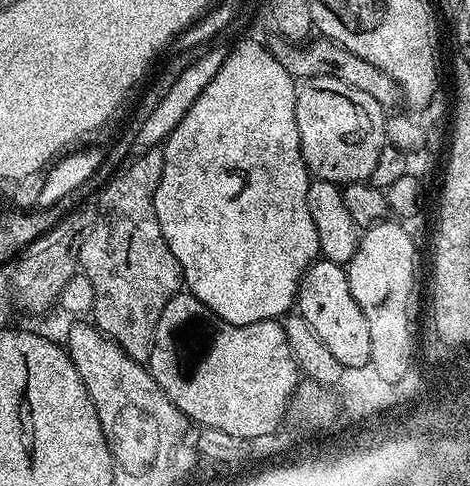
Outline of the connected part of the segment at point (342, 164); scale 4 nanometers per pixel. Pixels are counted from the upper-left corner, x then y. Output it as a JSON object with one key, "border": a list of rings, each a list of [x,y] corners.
{"border":[[[307,78],[297,87],[296,128],[300,132],[302,159],[315,179],[349,184],[364,182],[373,176],[383,146],[387,145],[384,107],[365,92],[334,78]]]}

